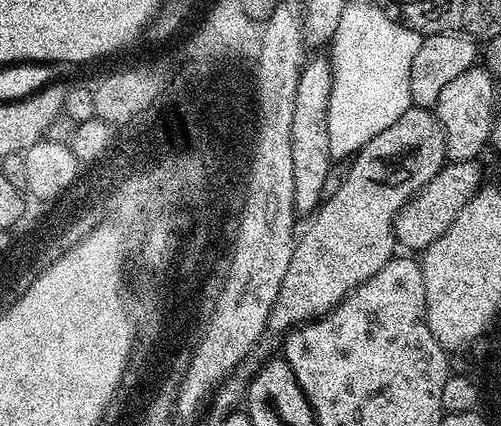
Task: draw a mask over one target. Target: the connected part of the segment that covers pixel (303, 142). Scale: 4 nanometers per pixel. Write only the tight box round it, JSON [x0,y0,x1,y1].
[291,58,333,213]

